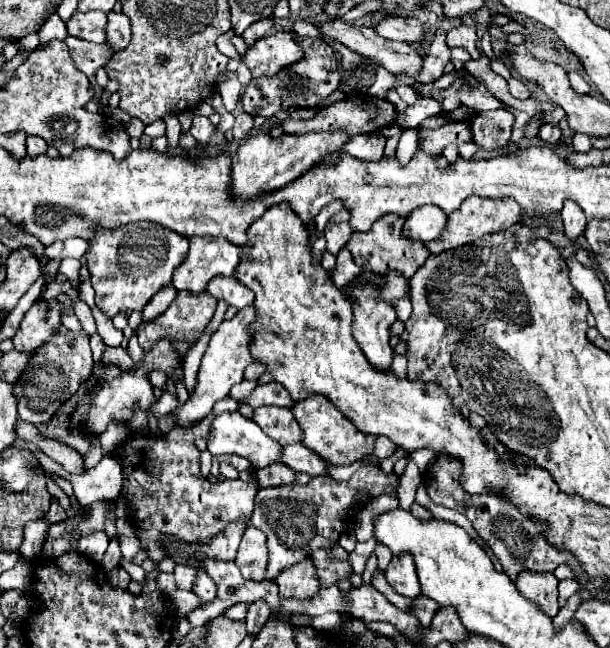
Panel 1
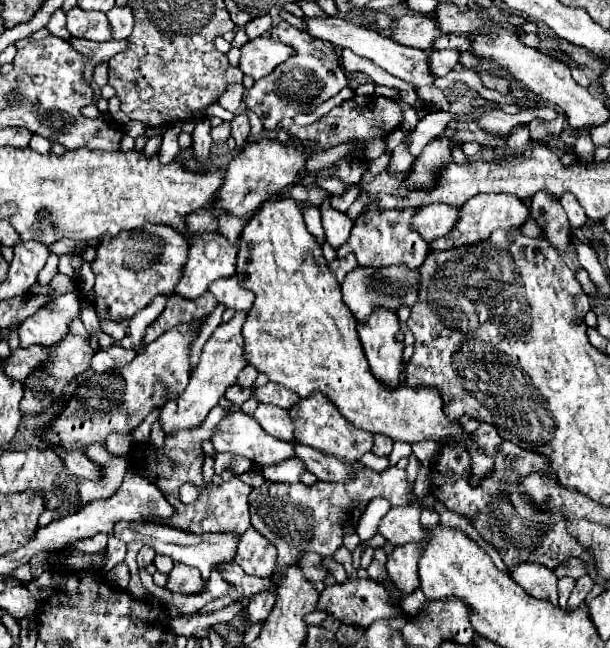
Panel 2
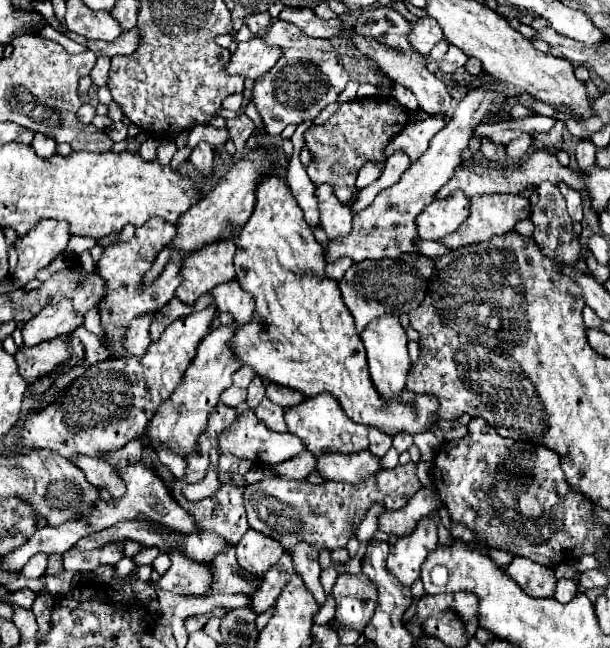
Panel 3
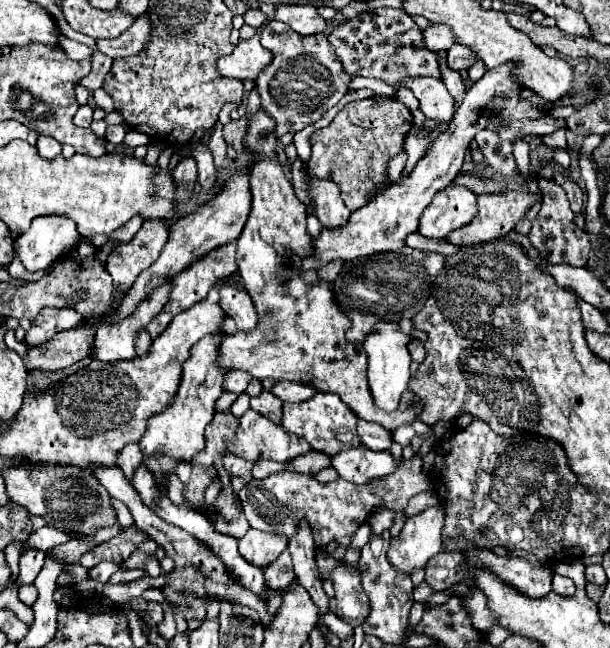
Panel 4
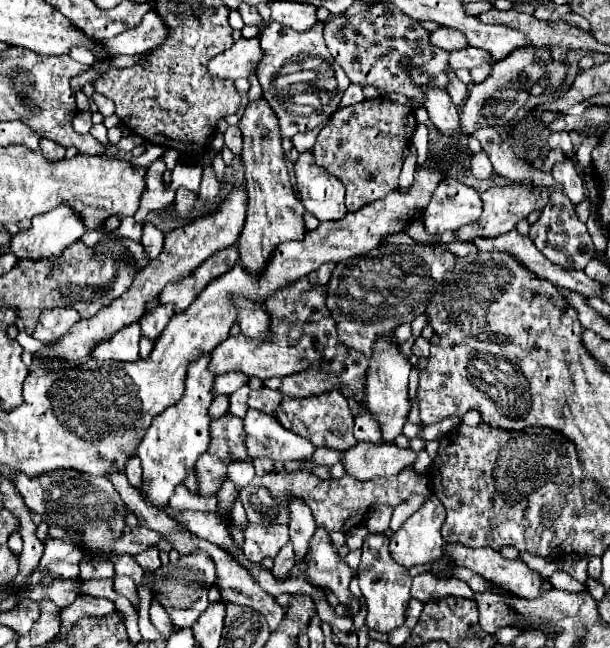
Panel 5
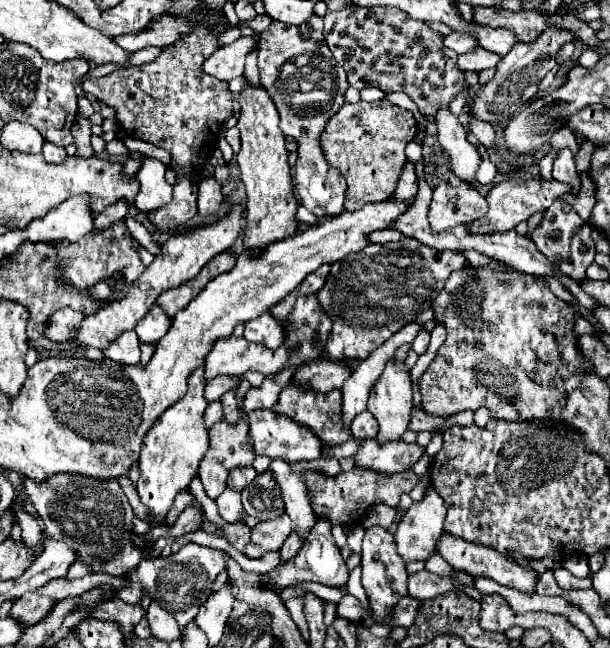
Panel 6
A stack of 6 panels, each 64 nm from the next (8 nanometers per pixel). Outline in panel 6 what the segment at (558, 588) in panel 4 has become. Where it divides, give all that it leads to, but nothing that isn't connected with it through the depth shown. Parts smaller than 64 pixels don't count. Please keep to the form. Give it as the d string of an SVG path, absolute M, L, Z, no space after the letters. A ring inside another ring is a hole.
M558 568L554 572L554 578L556 578L556 584L562 588L562 590L582 590L582 588L592 588L592 580L590 578L576 578L572 576L568 570L564 568Z

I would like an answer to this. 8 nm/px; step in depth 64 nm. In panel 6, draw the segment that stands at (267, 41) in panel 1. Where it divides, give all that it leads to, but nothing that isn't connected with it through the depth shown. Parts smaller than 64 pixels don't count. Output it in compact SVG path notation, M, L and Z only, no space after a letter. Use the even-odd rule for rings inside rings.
M242 36L234 44L218 48L204 62L204 72L226 82L230 82L236 76L244 76L244 60L252 50L256 50L256 40Z

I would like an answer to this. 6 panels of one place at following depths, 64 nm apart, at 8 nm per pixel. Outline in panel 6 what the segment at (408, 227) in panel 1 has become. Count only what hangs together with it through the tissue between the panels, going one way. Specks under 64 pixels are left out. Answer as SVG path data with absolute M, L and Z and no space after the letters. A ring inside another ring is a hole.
M446 174L434 188L428 220L434 232L442 232L456 224L470 224L486 212L488 204L484 196L458 176Z

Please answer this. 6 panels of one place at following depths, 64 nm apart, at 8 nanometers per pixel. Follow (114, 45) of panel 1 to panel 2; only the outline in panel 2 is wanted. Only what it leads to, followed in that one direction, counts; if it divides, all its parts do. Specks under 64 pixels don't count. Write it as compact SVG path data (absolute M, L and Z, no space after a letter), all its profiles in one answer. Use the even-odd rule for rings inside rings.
M114 6L108 14L108 20L112 24L112 38L114 40L126 40L134 28L134 16L128 6Z

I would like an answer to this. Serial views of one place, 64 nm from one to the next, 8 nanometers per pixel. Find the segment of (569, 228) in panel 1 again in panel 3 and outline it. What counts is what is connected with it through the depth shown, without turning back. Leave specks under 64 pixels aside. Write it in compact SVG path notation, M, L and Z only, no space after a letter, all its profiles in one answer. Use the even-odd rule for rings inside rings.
M568 186L560 188L560 192L566 200L566 208L568 208L568 214L570 214L572 222L580 222L582 220L582 196L576 190L568 188Z

